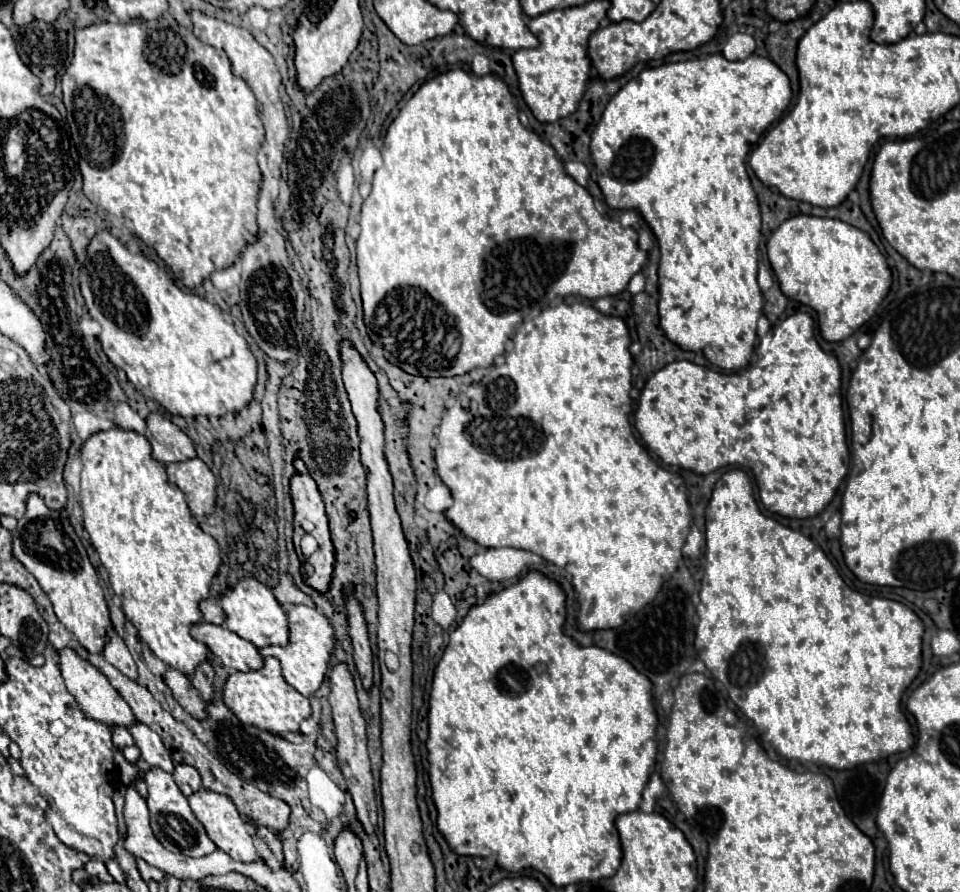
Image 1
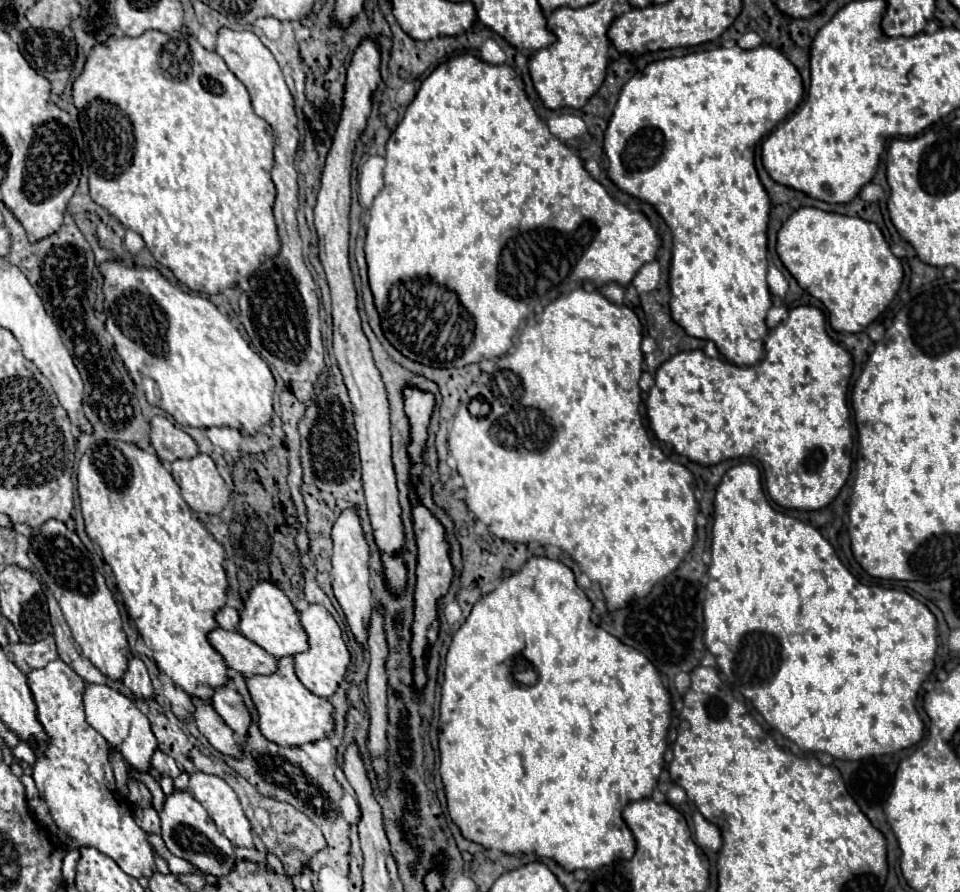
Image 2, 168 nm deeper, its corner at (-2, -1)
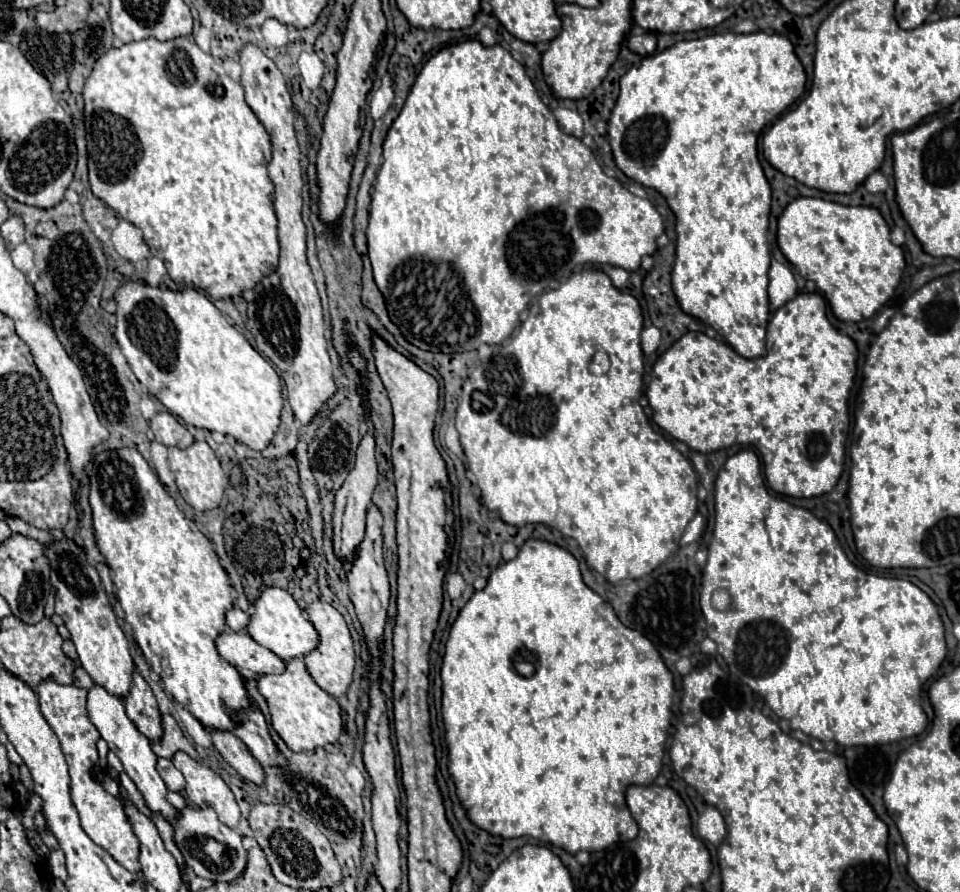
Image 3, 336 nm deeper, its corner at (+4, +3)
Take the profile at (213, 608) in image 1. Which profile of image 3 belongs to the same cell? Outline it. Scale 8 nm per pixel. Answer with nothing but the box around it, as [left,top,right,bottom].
[226,608,250,632]

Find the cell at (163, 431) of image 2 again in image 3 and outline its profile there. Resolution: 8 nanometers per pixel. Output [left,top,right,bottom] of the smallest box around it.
[150,412,194,448]

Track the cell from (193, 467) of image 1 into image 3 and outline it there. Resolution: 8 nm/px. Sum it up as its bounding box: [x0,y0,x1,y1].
[168,442,228,510]

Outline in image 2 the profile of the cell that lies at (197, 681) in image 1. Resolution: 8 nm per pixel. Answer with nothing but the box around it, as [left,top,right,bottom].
[212,686,250,736]

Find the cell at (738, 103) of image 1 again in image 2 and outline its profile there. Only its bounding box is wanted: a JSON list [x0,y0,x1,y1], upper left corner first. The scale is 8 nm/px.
[604,46,804,366]

